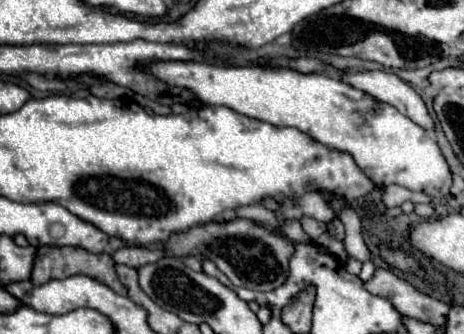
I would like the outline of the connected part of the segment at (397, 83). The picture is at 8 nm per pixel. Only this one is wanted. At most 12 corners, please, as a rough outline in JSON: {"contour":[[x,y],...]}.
{"contour":[[345,71],[345,83],[435,131],[425,101],[397,75]]}

